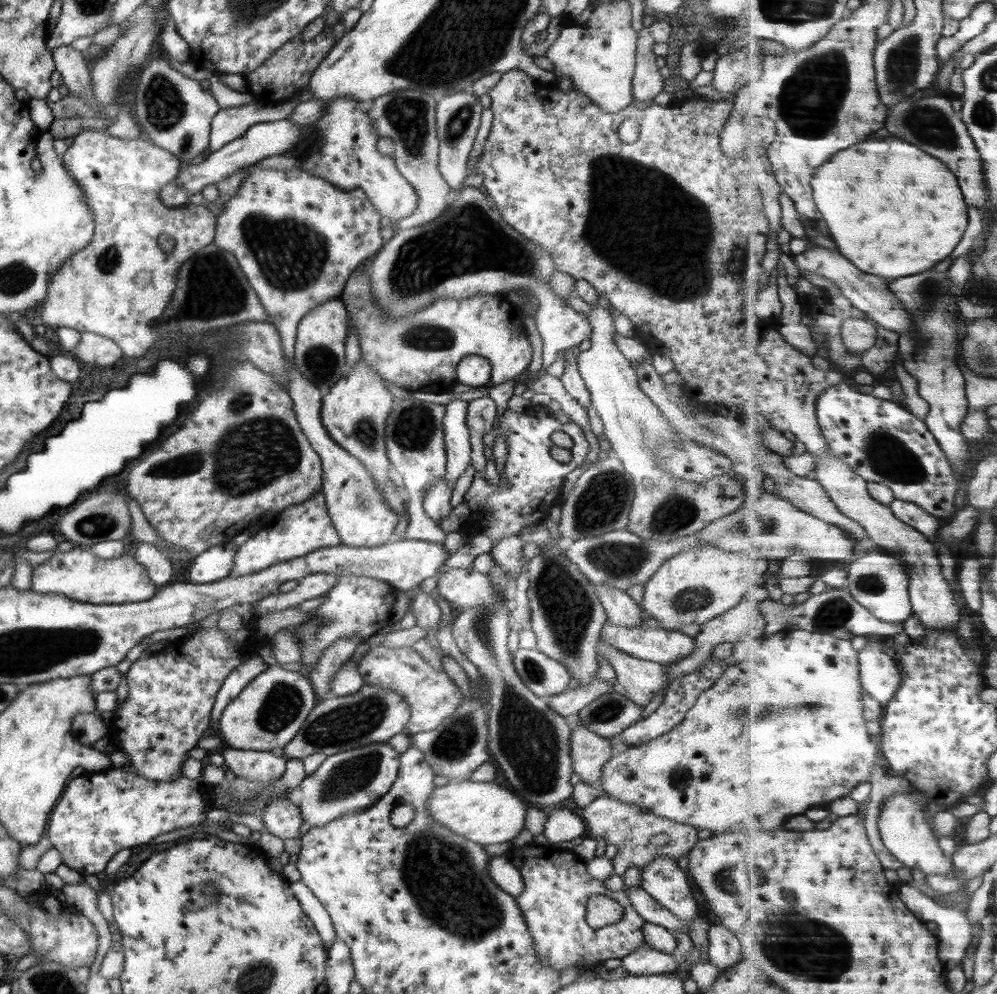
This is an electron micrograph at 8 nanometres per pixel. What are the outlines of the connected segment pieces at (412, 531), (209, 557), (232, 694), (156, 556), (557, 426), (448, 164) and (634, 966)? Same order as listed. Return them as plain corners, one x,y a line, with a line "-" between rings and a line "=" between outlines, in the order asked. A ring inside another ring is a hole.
396,399
385,424
385,443
389,464
403,478
408,526
406,539
426,540
443,545
446,534
426,513
423,500
430,487
446,474
447,454
443,431
445,405
419,400
=
232,541
204,550
194,559
188,570
191,583
210,584
227,578
234,567
236,550
=
251,657
242,661
242,664
228,675
215,696
215,703
211,710
210,730
217,729
222,711
228,703
232,702
244,690
244,687
267,668
268,665
262,658
=
147,543
140,544
138,549
134,550
132,558
144,566
154,585
161,587
171,583
172,575
175,574
173,564
158,550
158,547
=
507,408
499,424
503,428
500,432
508,432
511,444
503,469
507,484
489,484
484,478
484,472
475,473
463,498
463,502
466,502
470,509
464,531
471,538
484,535
494,540
494,545
504,538
518,537
525,526
545,519
548,510
562,499
565,477
584,464
590,452
590,444
580,426
574,421
562,423
553,416
548,416
546,412
536,410
534,416
530,416
525,412
512,412
-
557,430
566,432
573,440
573,446
570,448
572,459
569,463
557,462
550,455
550,448
553,446
550,435
=
470,91
456,92
436,102
436,134
439,141
438,170
455,193
463,187
464,179
471,174
467,164
481,126
483,109
479,98
=
648,943
631,950
621,958
622,966
630,975
642,976
658,973
675,973
677,962
673,954
663,953

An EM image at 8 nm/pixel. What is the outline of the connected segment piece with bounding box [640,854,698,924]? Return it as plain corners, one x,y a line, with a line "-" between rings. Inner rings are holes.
661,854
641,871
642,887
654,900
658,901
662,906
665,906
672,914
675,914
680,920
686,924
697,918
696,900
692,895
692,888
688,882
688,876
685,874
684,864
680,861
672,860
669,856

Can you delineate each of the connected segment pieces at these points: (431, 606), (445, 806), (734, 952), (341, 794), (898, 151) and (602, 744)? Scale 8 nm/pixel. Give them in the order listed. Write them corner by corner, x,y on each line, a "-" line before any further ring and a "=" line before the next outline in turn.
418,588
419,592
412,602
412,614
416,617
416,625
421,626
427,635
425,636
426,640
429,642
432,648
435,648
437,651
440,651
441,648
438,646
436,631
433,629
437,626
442,610
434,601
433,594
426,594
421,588
=
470,779
436,787
427,804
434,821
482,845
511,841
524,829
527,808
518,796
501,785
493,782
472,782
=
720,922
711,923
707,935
707,960
718,967
719,971
732,968
733,964
743,960
740,941
727,926
=
373,742
354,750
326,757
310,775
306,775
298,788
301,790
300,814
311,827
321,827
350,815
357,808
369,807
384,796
396,780
399,771
399,752
387,742
=
894,137
894,140
868,140
835,154
815,174
813,187
817,206
830,224
840,250
844,250
842,254
864,272
891,281
926,272
958,248
970,226
970,208
960,183
959,175
943,159
=
579,723
570,735
573,772
579,774
586,784
596,784
600,780
602,766
612,758
613,744
613,741

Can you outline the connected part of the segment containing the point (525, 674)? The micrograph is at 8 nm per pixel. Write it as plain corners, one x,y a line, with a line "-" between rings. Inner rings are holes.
519,647
513,654
513,663
522,683
545,699
566,691
572,679
565,666
536,649

